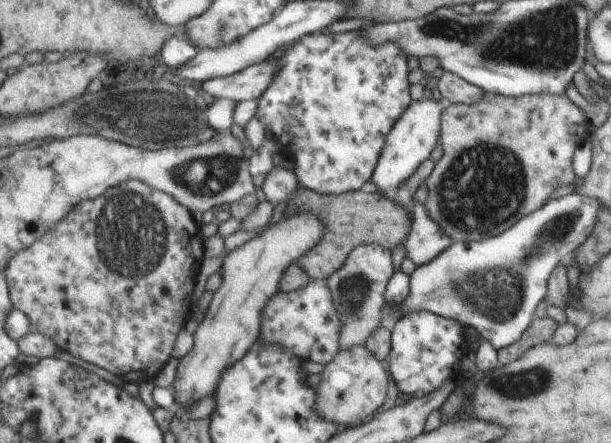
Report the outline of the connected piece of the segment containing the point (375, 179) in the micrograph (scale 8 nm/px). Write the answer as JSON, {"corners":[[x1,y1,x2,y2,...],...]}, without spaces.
{"corners":[[424,95,423,99,413,100,391,132,388,133,381,156,370,177,377,194,392,197,395,190,415,172,415,168,433,150,433,146,437,142,437,134,439,134,439,108,437,108,437,102,425,100,425,98,433,97]]}

